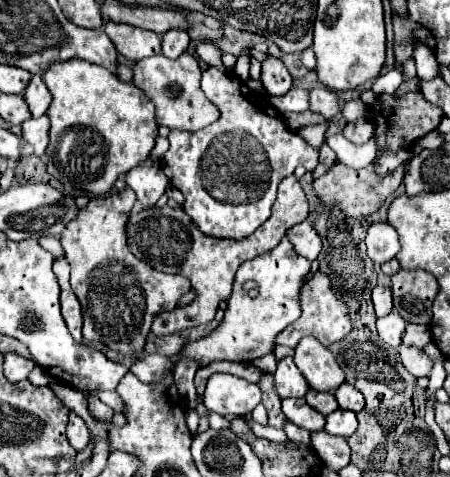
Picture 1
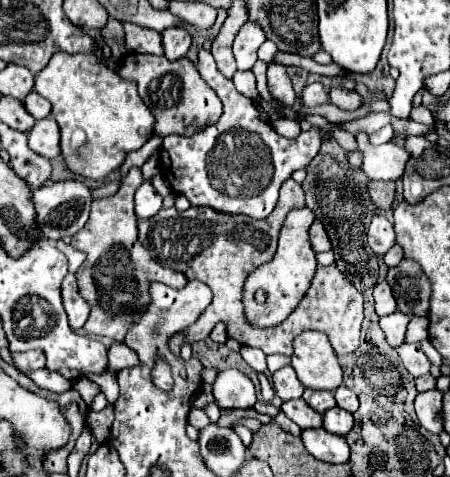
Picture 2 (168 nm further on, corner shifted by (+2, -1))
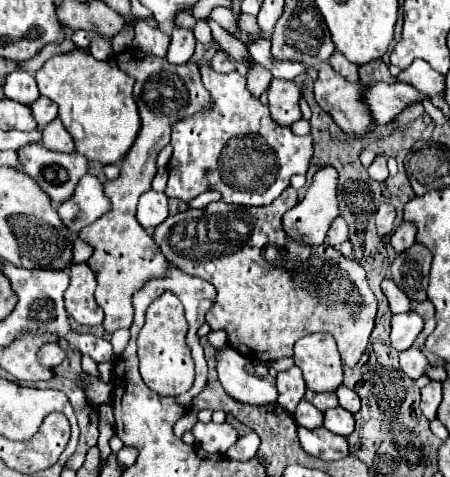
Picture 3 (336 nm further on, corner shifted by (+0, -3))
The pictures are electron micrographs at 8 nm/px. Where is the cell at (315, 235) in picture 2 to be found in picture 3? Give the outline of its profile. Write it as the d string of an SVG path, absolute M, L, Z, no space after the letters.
M336 218L328 230L328 242L334 248L340 248L342 242L348 240L348 224L342 218Z

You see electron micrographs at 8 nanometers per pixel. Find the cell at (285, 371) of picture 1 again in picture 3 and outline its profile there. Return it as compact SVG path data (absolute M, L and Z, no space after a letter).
M292 366L286 372L278 372L276 386L278 386L278 392L280 392L278 404L292 414L296 410L298 402L304 398L304 392L306 392L306 386L304 386L304 378L302 378L300 368Z

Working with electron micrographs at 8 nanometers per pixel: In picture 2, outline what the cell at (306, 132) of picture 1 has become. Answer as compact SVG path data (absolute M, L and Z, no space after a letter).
M276 120L272 122L274 130L280 134L280 136L286 136L286 138L296 138L302 130L300 130L300 124L296 120Z

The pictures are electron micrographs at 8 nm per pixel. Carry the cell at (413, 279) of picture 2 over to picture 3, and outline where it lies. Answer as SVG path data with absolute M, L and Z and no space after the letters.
M416 242L412 248L400 252L390 266L394 284L398 284L398 288L412 302L426 300L430 262L432 262L432 254L428 252L428 248Z

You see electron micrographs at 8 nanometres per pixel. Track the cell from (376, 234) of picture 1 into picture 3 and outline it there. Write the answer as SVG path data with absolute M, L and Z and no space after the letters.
M382 204L376 212L376 226L378 226L378 234L390 234L394 228L394 218L396 218L396 208L392 204Z

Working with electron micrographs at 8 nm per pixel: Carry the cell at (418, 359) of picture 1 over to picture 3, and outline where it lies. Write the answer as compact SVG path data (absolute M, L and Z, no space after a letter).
M416 346L400 352L400 368L402 368L412 380L420 378L420 376L424 374L426 366L428 366L428 360L426 360L426 356L424 356Z

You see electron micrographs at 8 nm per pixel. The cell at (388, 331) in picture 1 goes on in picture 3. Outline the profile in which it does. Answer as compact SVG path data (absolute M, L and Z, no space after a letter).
M416 312L392 316L392 334L390 334L392 346L398 352L408 350L410 346L414 346L414 340L422 332L422 328L424 328L424 320Z

